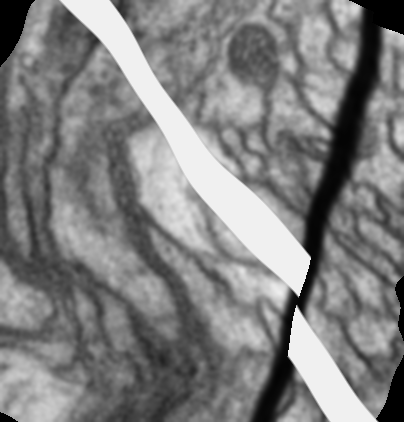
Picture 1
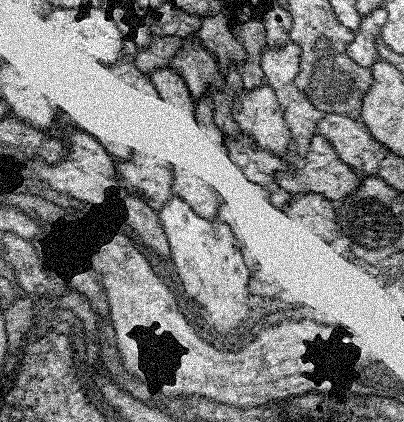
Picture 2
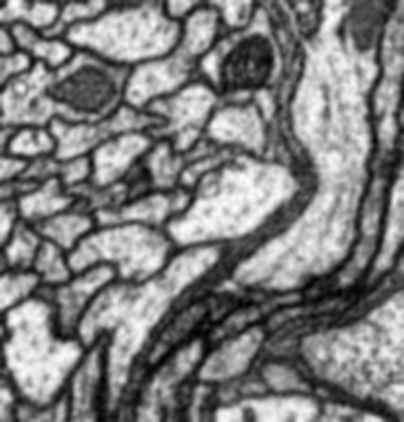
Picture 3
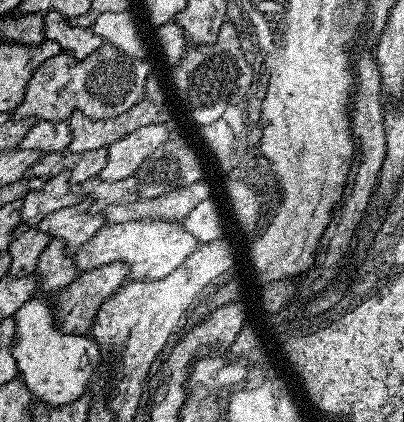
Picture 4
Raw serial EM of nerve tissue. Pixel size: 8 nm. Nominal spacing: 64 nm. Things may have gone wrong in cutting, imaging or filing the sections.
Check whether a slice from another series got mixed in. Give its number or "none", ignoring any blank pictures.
none

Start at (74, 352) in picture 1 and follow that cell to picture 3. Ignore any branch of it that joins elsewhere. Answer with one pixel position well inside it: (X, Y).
(281, 377)

